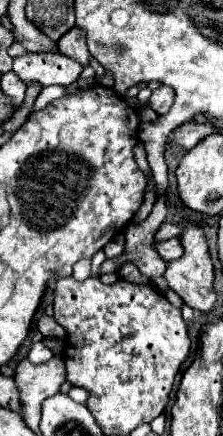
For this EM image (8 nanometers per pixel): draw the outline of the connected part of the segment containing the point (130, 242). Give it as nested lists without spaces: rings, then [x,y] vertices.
[[[161,196],[155,202],[153,212],[149,214],[149,218],[145,222],[139,222],[139,224],[131,222],[123,230],[123,234],[127,238],[125,252],[119,258],[103,262],[101,268],[99,268],[99,276],[117,270],[125,260],[131,260],[141,270],[141,274],[147,276],[147,278],[151,278],[151,280],[163,276],[167,262],[163,258],[159,258],[159,254],[155,254],[155,250],[153,250],[153,234],[161,226],[161,222],[165,218],[165,212],[167,212],[165,210],[165,198]]]

